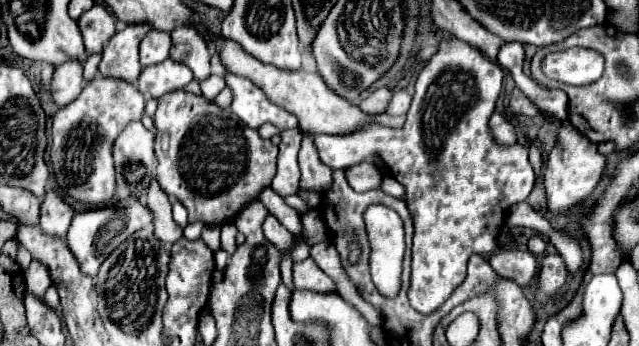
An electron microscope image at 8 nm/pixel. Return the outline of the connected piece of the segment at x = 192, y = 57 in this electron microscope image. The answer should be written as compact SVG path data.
M177 27L175 31L171 31L171 37L173 37L171 59L187 65L197 81L205 81L211 75L209 65L211 55L201 35L193 27Z

